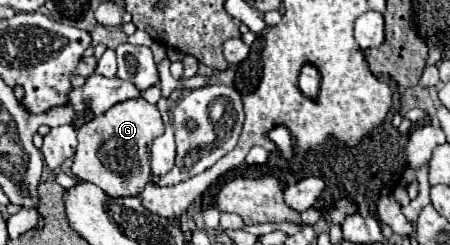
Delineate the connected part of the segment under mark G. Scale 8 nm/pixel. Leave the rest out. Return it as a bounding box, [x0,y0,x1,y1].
[72,99,164,197]

